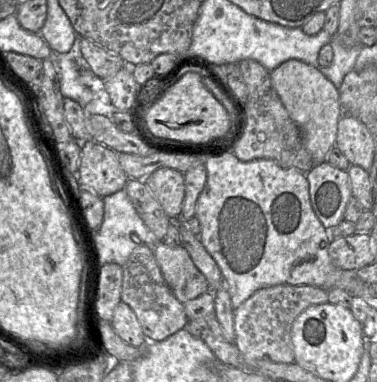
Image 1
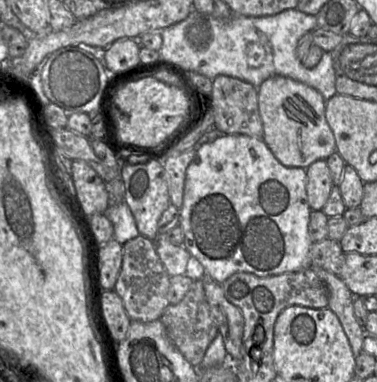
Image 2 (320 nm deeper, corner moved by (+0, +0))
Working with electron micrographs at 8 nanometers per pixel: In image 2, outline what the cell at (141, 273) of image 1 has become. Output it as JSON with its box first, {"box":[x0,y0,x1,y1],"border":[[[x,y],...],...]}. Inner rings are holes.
{"box":[114,234,169,322],"border":[[[139,234],[123,244],[122,266],[114,291],[121,298],[131,320],[151,322],[160,319],[163,310],[169,305],[167,299],[169,278],[156,253],[154,241]]]}

